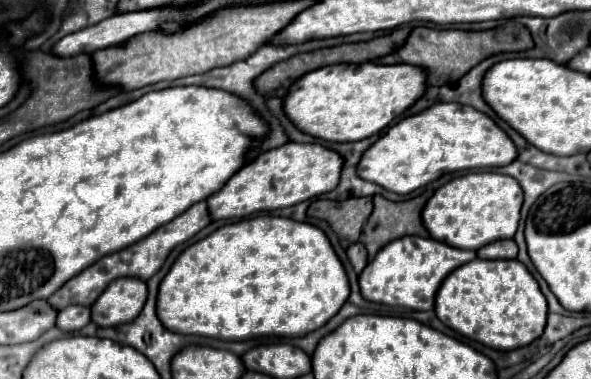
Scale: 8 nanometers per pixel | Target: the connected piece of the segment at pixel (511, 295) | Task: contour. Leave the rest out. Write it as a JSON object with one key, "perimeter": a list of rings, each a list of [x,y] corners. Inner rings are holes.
{"perimeter":[[[474,259],[450,273],[436,293],[438,319],[456,333],[486,347],[510,351],[530,345],[546,327],[548,305],[528,269],[518,259]]]}

